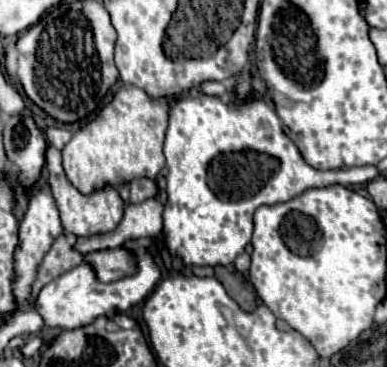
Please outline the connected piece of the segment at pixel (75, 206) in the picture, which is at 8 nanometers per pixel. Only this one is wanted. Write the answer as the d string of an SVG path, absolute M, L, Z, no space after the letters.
M55 146L47 148L45 158L47 158L47 170L49 170L49 186L51 186L51 192L55 196L55 202L57 202L59 214L61 214L63 230L71 232L75 236L91 236L91 234L99 234L99 232L105 234L105 232L115 230L123 218L123 208L125 208L119 192L111 184L105 184L103 188L85 196L65 176L63 166L61 166L61 152Z

